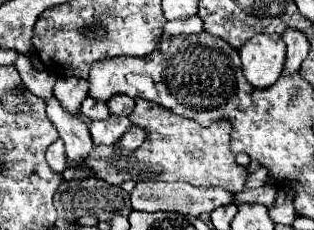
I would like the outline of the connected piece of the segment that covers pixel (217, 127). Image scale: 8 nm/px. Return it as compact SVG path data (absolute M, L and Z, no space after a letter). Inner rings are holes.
M138 99L130 115L134 127L142 127L148 139L130 157L114 157L110 147L94 147L88 163L100 179L110 185L124 181L186 181L196 187L224 187L232 193L244 189L248 171L240 167L230 151L230 123L216 121L210 127L202 127L186 117L178 117L162 106Z

